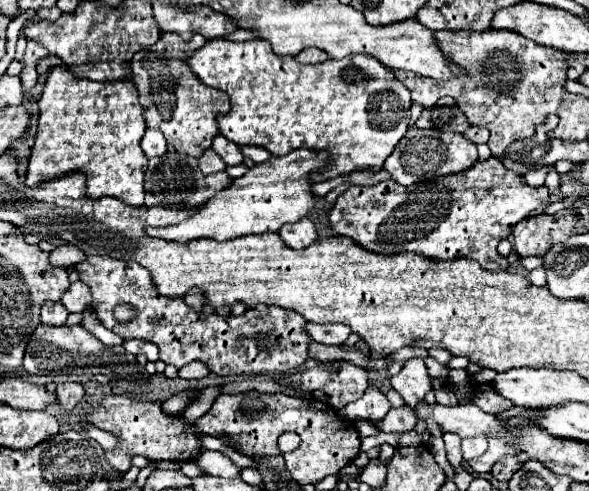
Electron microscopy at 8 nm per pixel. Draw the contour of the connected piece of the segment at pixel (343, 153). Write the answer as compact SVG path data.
M213 39L207 41L201 49L197 49L189 59L187 59L189 69L193 71L193 75L201 81L207 83L207 87L215 87L221 89L229 95L231 99L231 111L227 115L219 115L217 123L219 123L219 133L225 135L229 141L237 143L237 145L255 145L255 147L263 147L267 149L271 155L287 155L293 149L311 149L311 151L327 151L329 153L329 163L325 165L325 169L321 171L313 171L313 183L319 181L327 181L333 179L337 175L347 175L351 171L379 171L383 167L383 161L393 153L395 145L401 141L401 137L405 135L407 127L409 127L409 109L413 105L411 97L409 97L409 89L393 75L393 71L389 71L385 65L381 65L377 59L371 59L369 55L349 55L343 59L327 59L323 63L317 65L301 65L295 61L295 57L277 57L271 51L271 45L267 41L261 39L253 39L253 41L243 41L243 43L233 43L227 39Z

